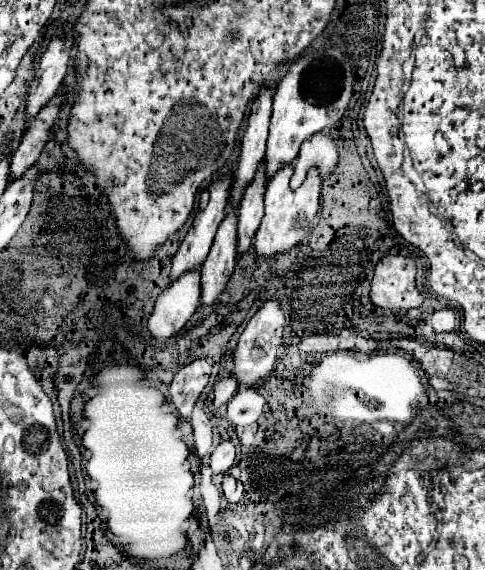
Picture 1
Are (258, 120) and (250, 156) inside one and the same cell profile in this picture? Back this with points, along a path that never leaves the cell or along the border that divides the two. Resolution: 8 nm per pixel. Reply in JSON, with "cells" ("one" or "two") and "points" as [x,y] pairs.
{"cells":"one","points":[[258,135],[250,154]]}

